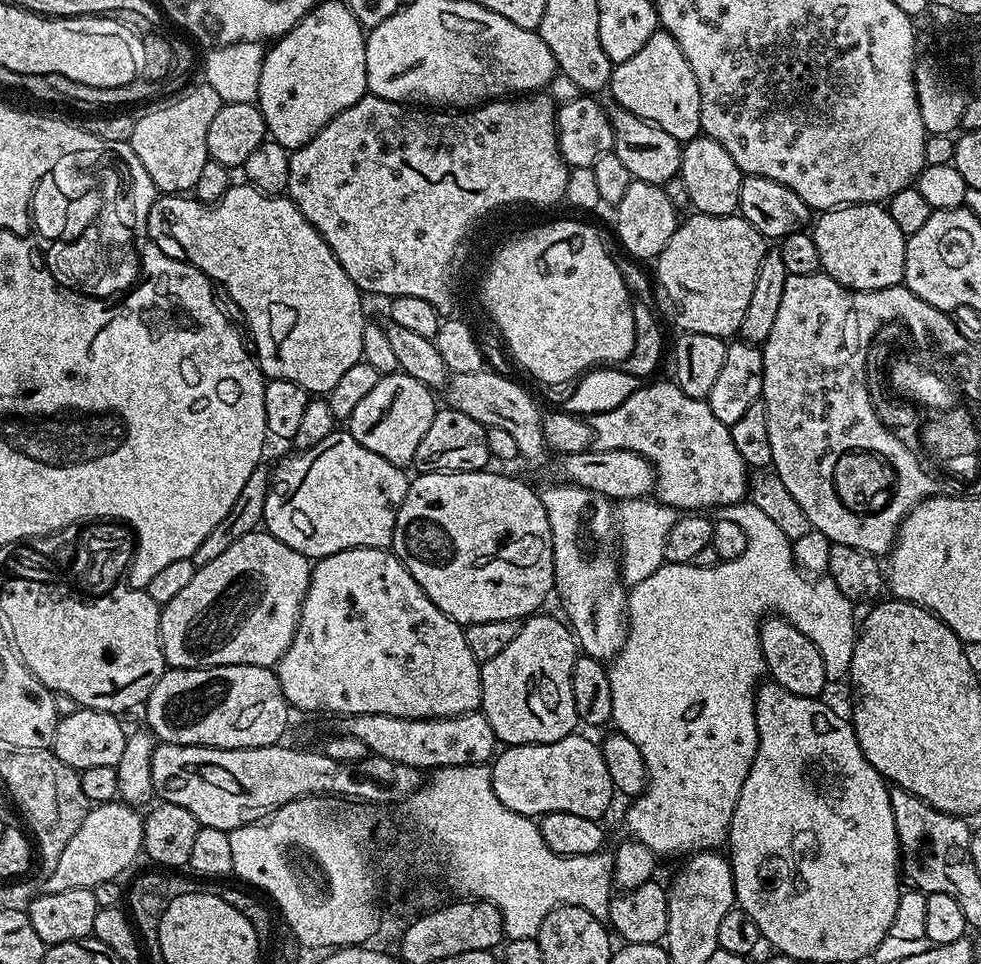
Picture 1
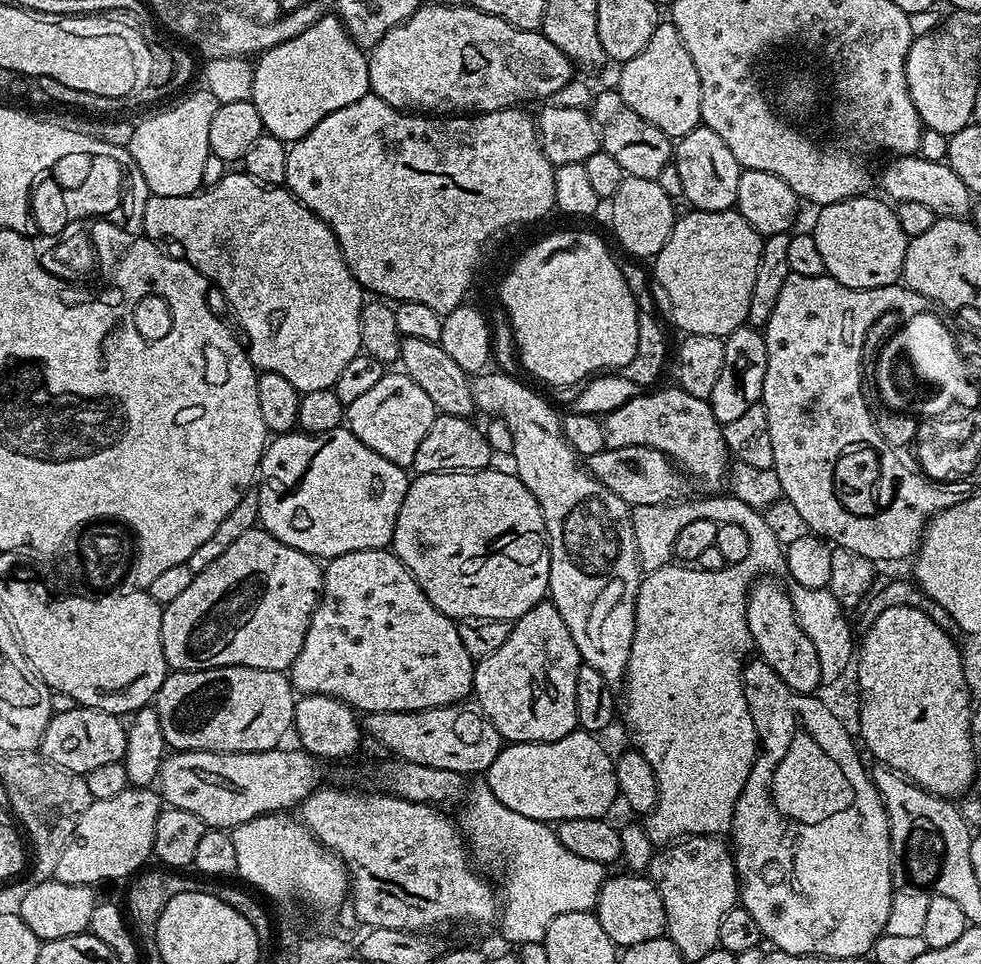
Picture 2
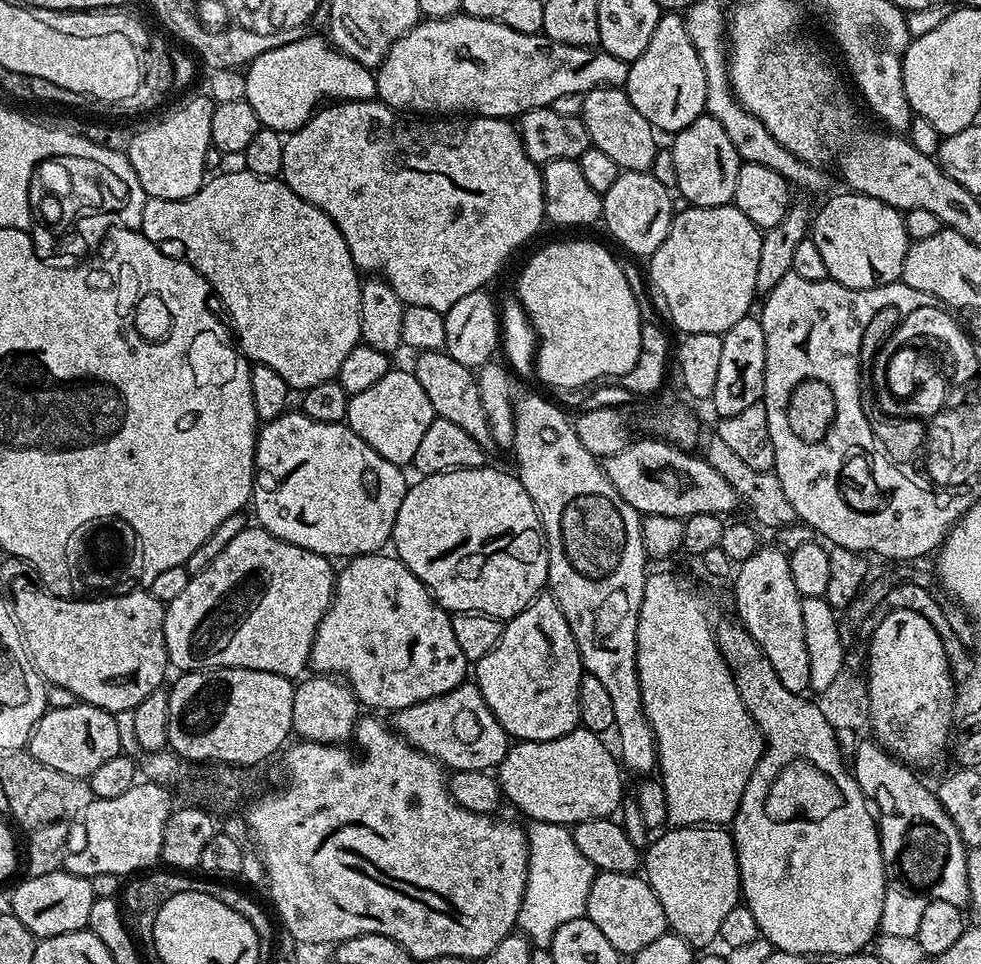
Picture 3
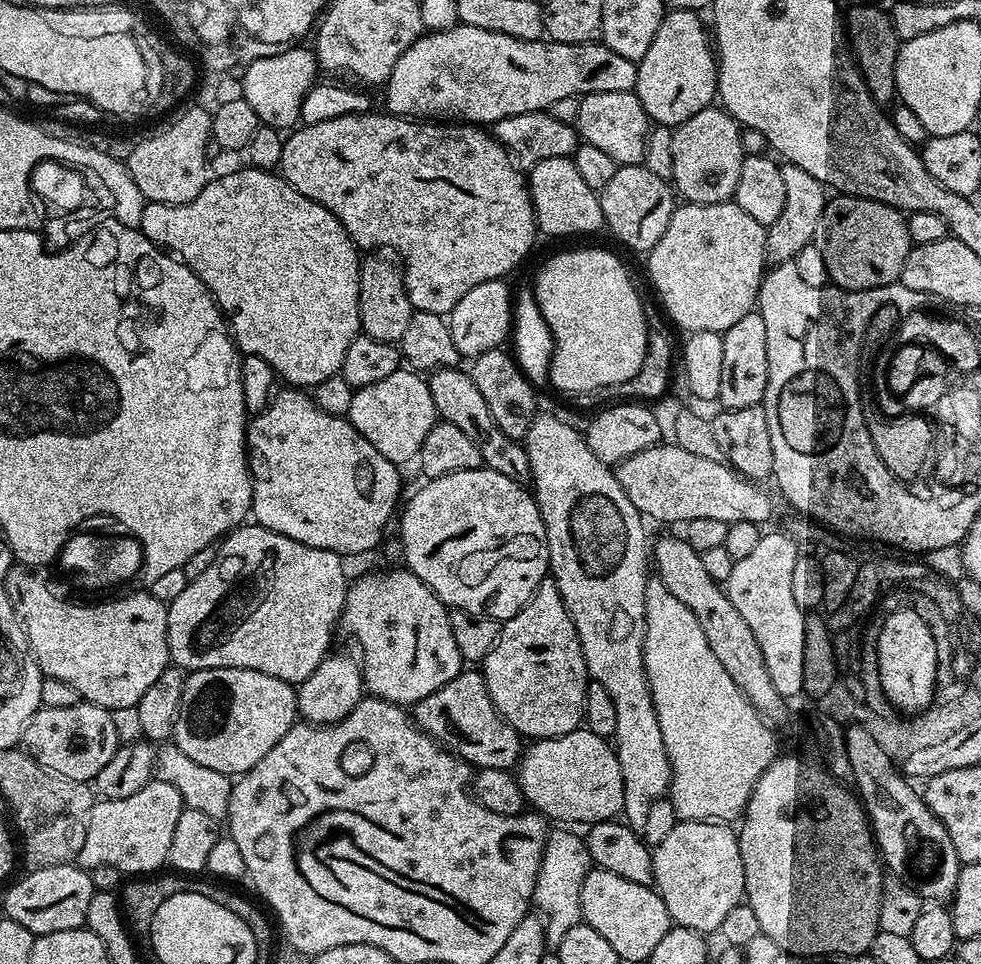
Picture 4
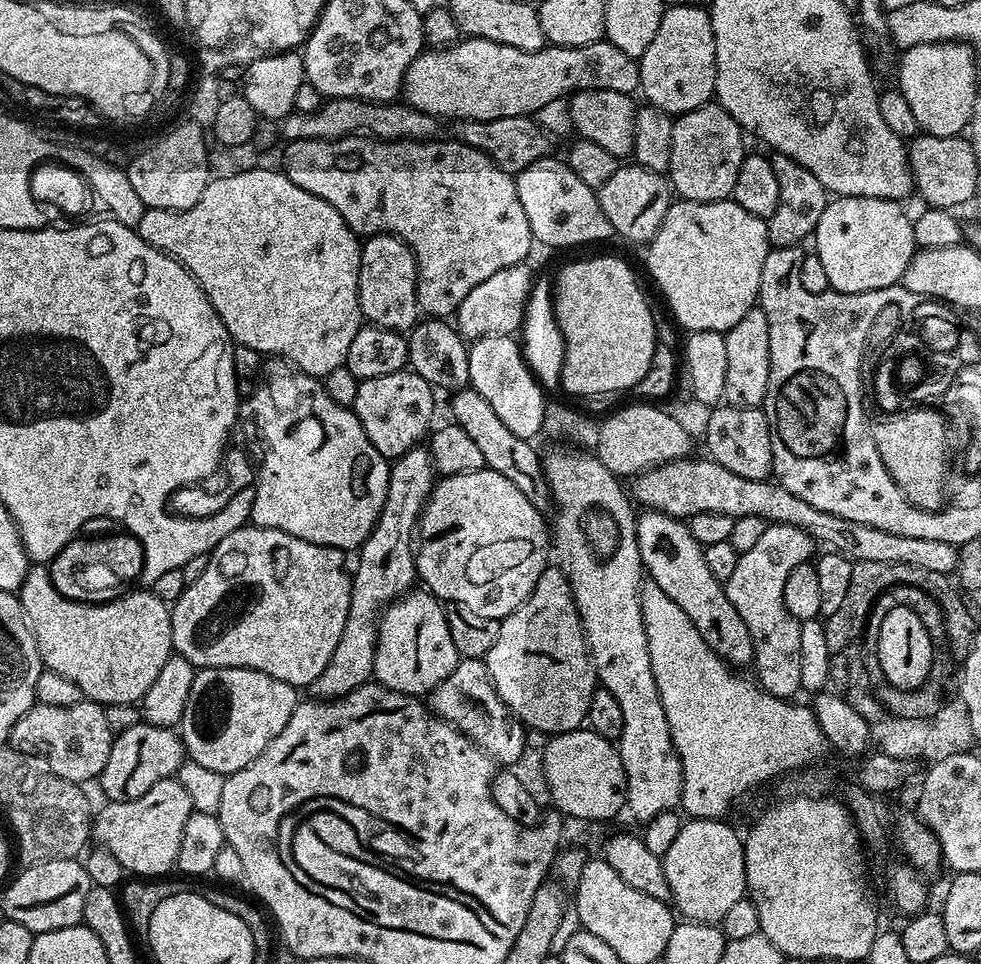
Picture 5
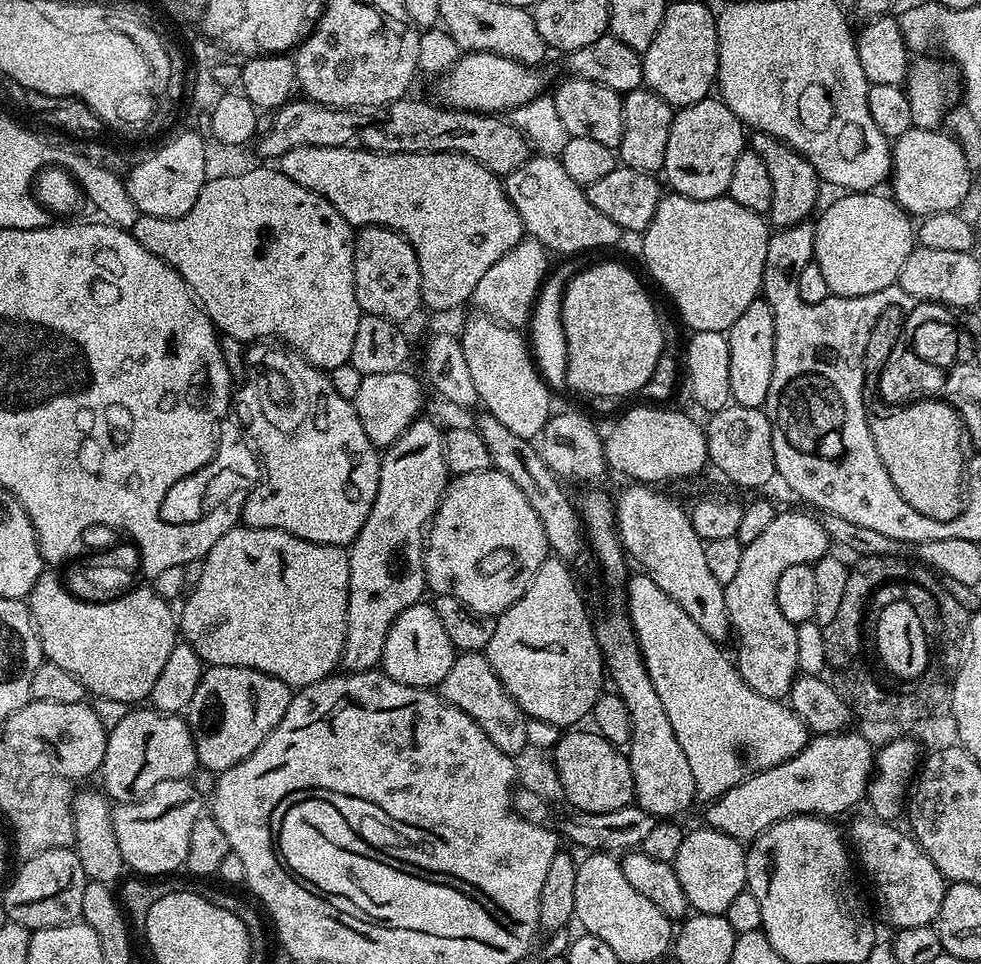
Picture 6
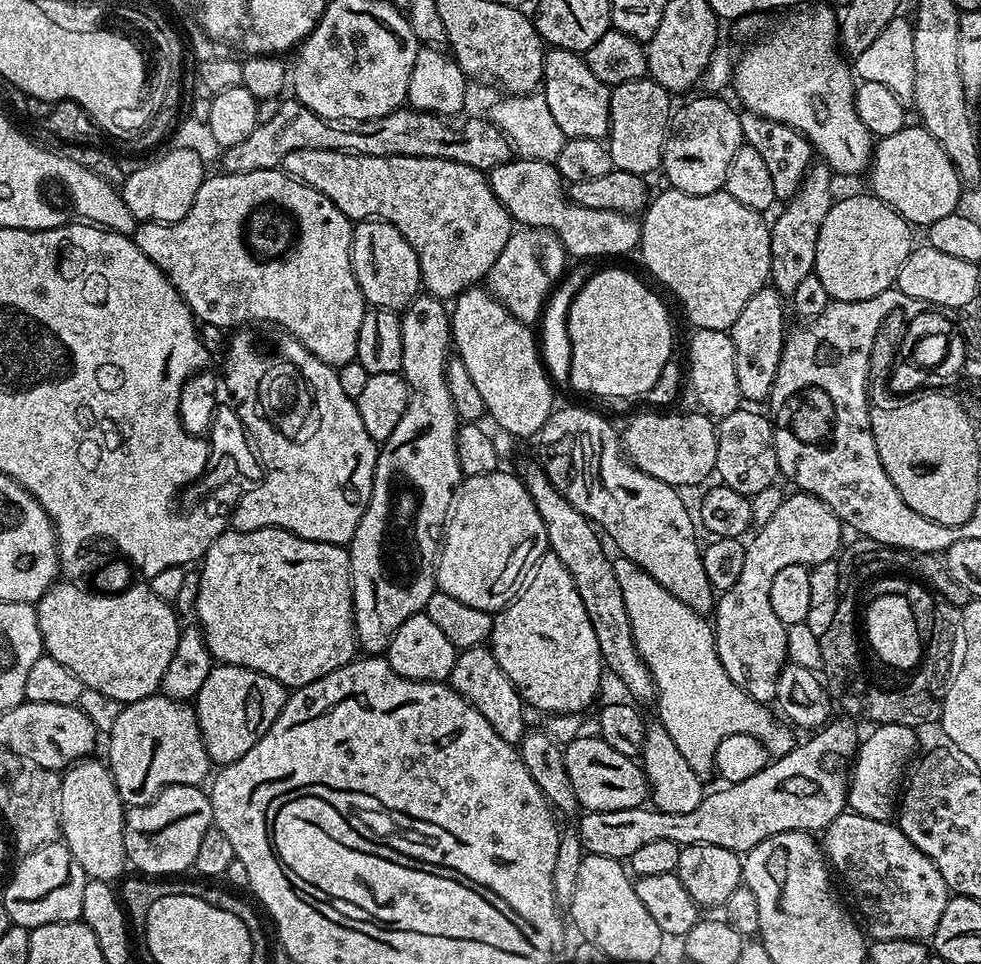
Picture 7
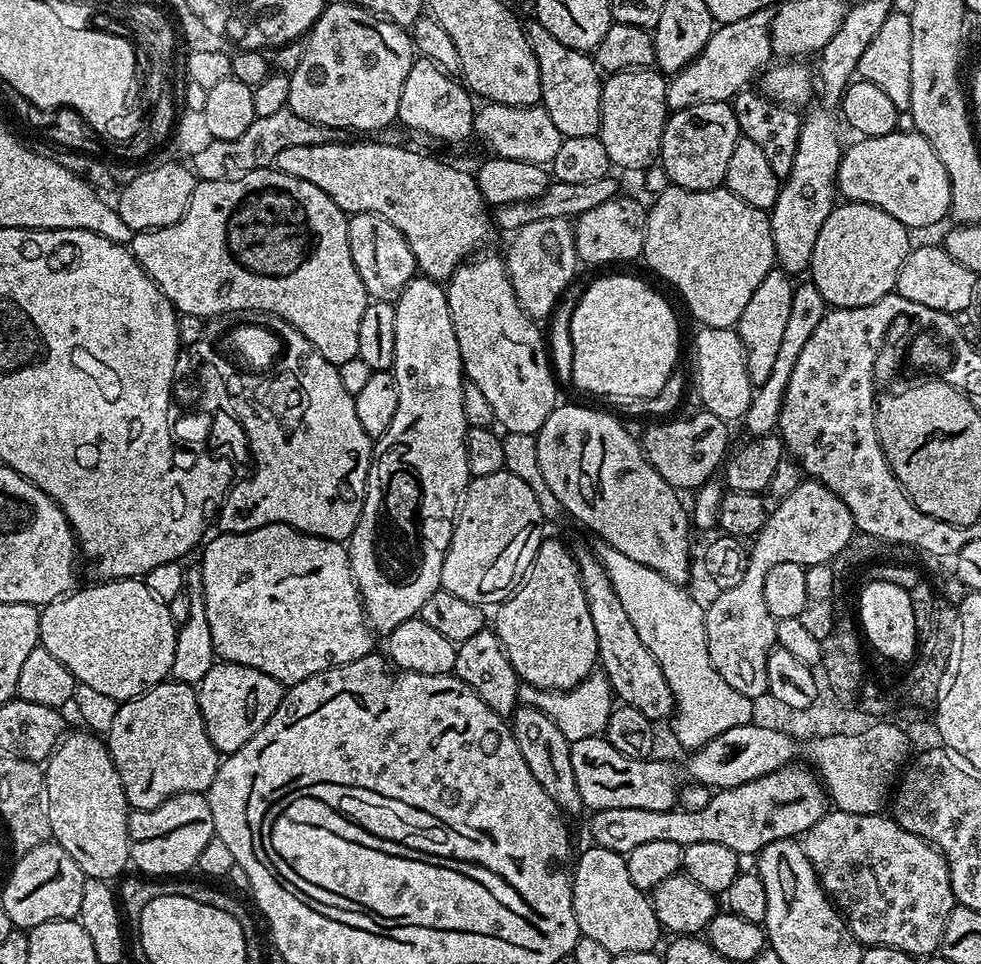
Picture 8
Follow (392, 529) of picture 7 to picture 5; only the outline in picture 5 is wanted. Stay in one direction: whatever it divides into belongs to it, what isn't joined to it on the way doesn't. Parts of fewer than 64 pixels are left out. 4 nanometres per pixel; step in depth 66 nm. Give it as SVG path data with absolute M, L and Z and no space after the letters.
M417 446L412 448L406 454L399 456L391 465L388 473L386 502L382 506L382 514L378 518L374 530L360 545L358 549L360 565L354 568L354 571L351 573L352 605L348 611L346 626L342 630L342 638L338 638L338 647L335 648L334 654L330 654L330 662L326 666L326 670L322 670L322 674L318 674L318 678L314 678L314 682L310 686L310 692L313 697L322 700L336 700L339 696L345 696L346 693L352 692L358 686L369 683L373 679L372 667L374 666L374 654L376 653L378 613L389 602L409 591L415 585L412 583L417 583L414 537L418 532L420 514L424 511L424 504L432 493L433 483L434 469L427 447Z

